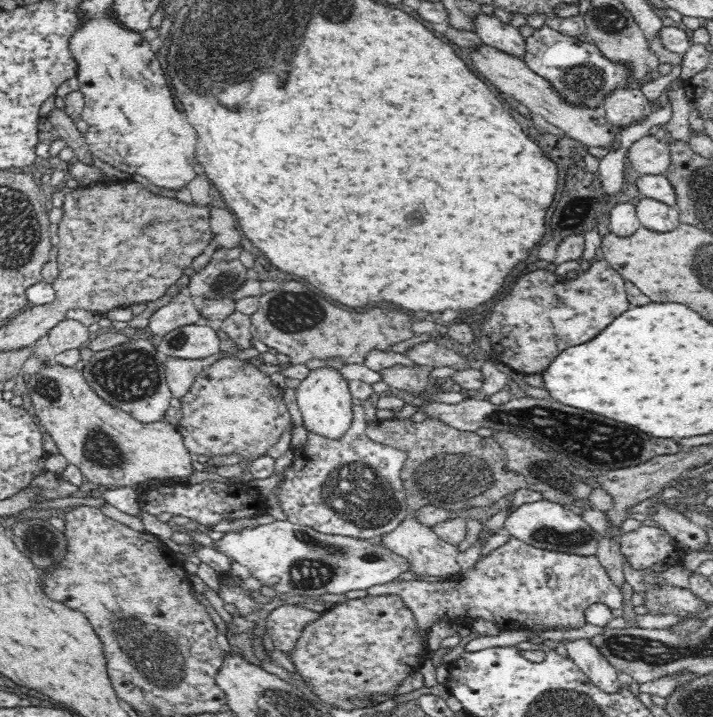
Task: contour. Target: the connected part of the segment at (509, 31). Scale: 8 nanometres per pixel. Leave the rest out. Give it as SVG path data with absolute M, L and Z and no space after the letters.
M482 12L476 14L470 23L472 23L474 32L480 37L482 43L522 59L524 38L520 35L518 29L510 23L503 22L494 14Z

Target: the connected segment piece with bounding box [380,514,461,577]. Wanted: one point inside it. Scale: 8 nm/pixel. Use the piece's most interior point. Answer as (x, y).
(428, 555)

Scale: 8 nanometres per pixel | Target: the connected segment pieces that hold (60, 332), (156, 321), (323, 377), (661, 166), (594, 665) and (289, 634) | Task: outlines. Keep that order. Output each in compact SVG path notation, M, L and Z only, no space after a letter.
M64 318L48 334L54 352L60 354L70 349L81 349L88 344L88 328L76 320Z
M182 291L170 298L170 302L152 313L149 320L150 331L160 337L166 336L172 330L190 324L202 322L199 310L194 306L186 291Z
M321 366L310 370L306 378L300 380L296 388L297 404L302 414L303 426L326 438L340 438L352 422L352 395L349 381L340 370L331 366Z
M646 134L626 149L626 160L639 174L663 174L670 166L668 143Z
M591 638L562 640L562 643L568 656L596 687L610 694L616 693L621 688L616 668L591 643Z
M282 605L267 618L269 636L276 649L288 652L294 650L294 644L309 622L316 620L320 613L308 610L302 605Z

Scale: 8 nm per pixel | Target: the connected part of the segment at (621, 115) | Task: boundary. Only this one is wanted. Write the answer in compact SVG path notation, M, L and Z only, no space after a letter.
M630 86L615 88L603 100L601 112L617 128L641 122L652 113L648 98L642 95L640 89Z

